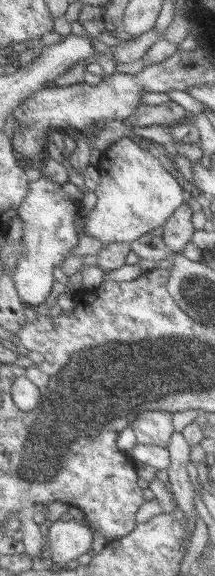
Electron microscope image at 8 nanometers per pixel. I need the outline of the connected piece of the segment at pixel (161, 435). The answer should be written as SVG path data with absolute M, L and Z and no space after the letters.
M162 411L140 413L129 425L137 439L137 444L156 445L162 448L169 445L173 435L172 414Z

